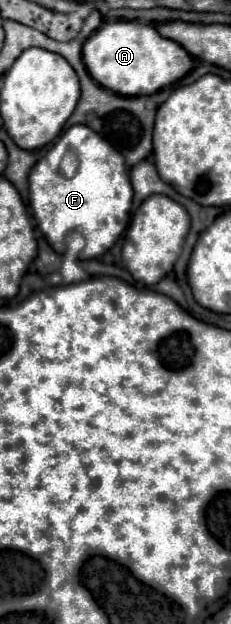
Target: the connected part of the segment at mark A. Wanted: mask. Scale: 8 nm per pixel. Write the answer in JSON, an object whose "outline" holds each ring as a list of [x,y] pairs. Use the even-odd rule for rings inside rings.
{"outline":[[[112,20],[104,22],[82,48],[82,60],[88,74],[106,90],[120,96],[148,96],[174,84],[192,70],[192,56],[176,42],[158,34],[154,26]]]}

